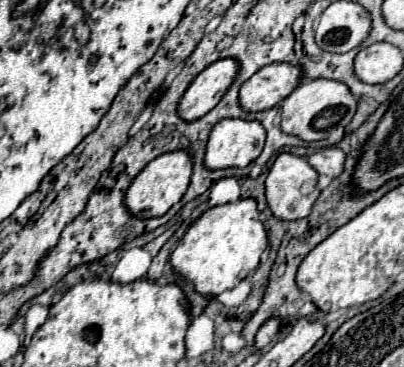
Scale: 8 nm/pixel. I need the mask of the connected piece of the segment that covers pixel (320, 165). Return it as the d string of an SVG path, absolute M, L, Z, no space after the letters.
M339 146L323 148L309 158L309 164L319 174L325 174L329 178L339 178L343 174L343 168L345 168L345 152Z

